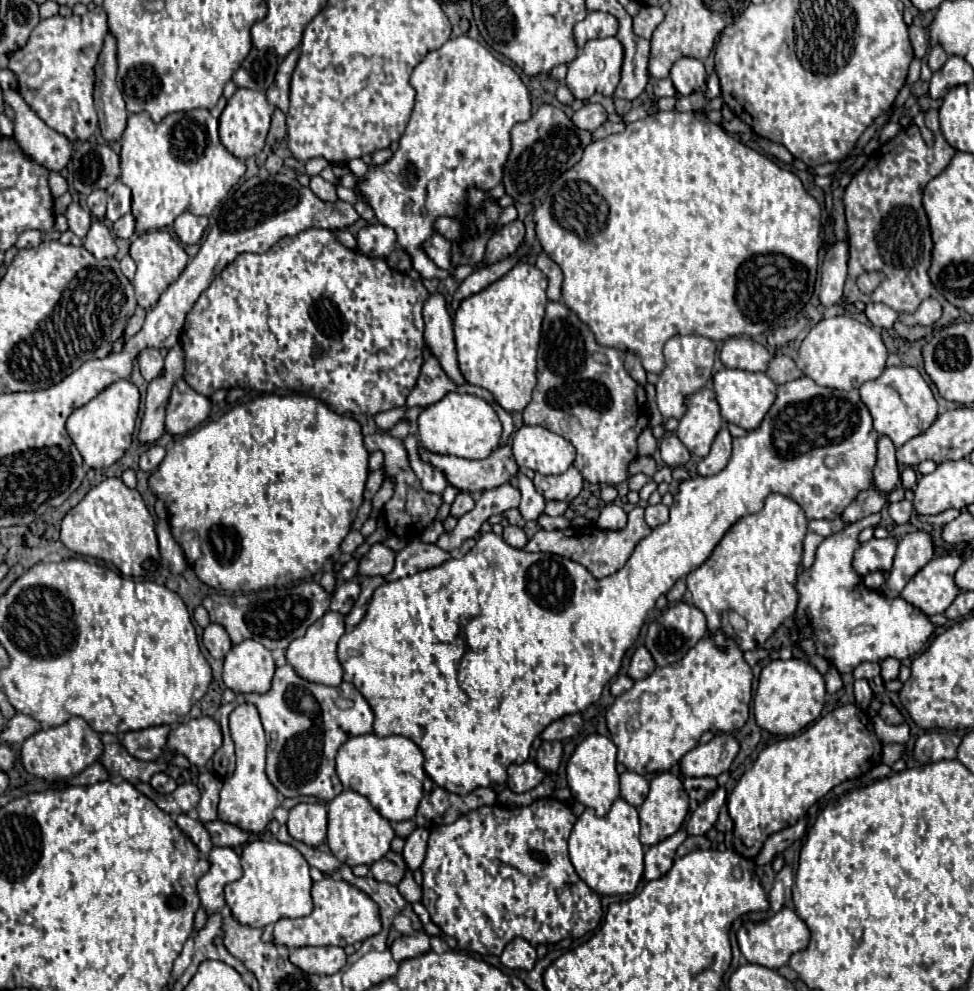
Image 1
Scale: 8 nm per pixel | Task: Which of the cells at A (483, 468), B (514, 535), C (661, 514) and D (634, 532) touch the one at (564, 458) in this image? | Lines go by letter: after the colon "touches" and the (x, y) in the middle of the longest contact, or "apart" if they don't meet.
A: touches (513, 456)
B: apart
C: apart
D: apart

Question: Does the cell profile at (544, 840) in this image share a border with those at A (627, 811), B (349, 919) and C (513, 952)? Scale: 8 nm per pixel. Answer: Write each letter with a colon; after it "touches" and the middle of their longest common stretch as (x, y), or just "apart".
A: touches (574, 867)
B: apart
C: touches (521, 937)

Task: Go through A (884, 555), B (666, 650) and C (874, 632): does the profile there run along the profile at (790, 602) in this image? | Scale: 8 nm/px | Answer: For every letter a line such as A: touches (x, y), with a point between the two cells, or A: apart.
A: apart
B: touches (702, 612)
C: touches (796, 592)

